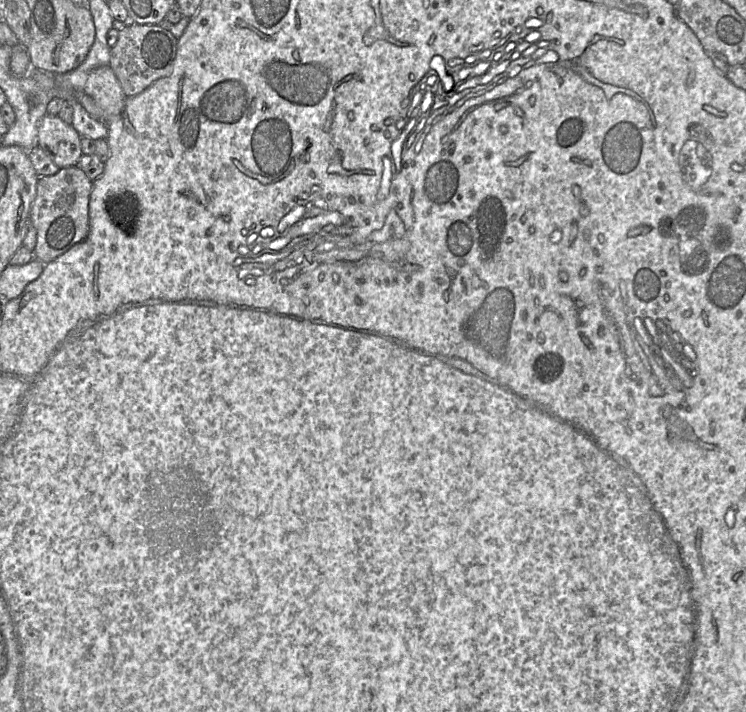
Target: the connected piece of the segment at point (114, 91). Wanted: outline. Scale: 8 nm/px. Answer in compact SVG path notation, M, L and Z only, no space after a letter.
M110 65L98 67L89 73L84 92L103 111L102 122L106 124L121 113L127 98Z

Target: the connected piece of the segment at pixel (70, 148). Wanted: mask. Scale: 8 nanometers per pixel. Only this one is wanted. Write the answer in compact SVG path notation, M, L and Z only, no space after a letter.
M46 114L40 121L38 146L61 169L77 166L82 156L81 136L58 115Z

